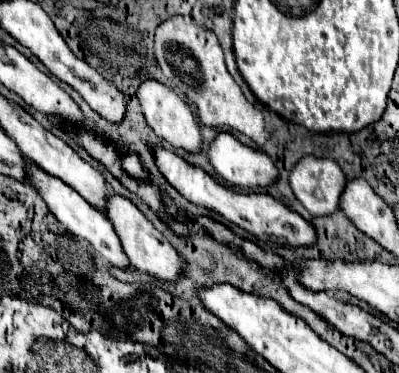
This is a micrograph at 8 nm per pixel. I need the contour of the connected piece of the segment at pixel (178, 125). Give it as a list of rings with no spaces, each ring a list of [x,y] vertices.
[[[145,80],[145,82],[139,84],[139,88],[135,92],[135,98],[141,106],[141,112],[147,120],[147,124],[153,128],[153,132],[161,140],[165,140],[173,148],[185,148],[189,152],[203,150],[201,132],[199,132],[199,126],[197,126],[197,120],[193,116],[191,108],[171,88],[167,88],[165,84],[161,84],[157,80]]]

